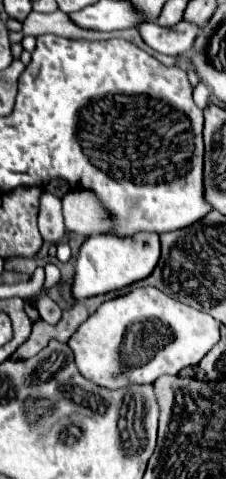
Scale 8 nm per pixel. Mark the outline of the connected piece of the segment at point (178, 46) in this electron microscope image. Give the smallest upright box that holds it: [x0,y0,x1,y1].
[139,19,199,57]

